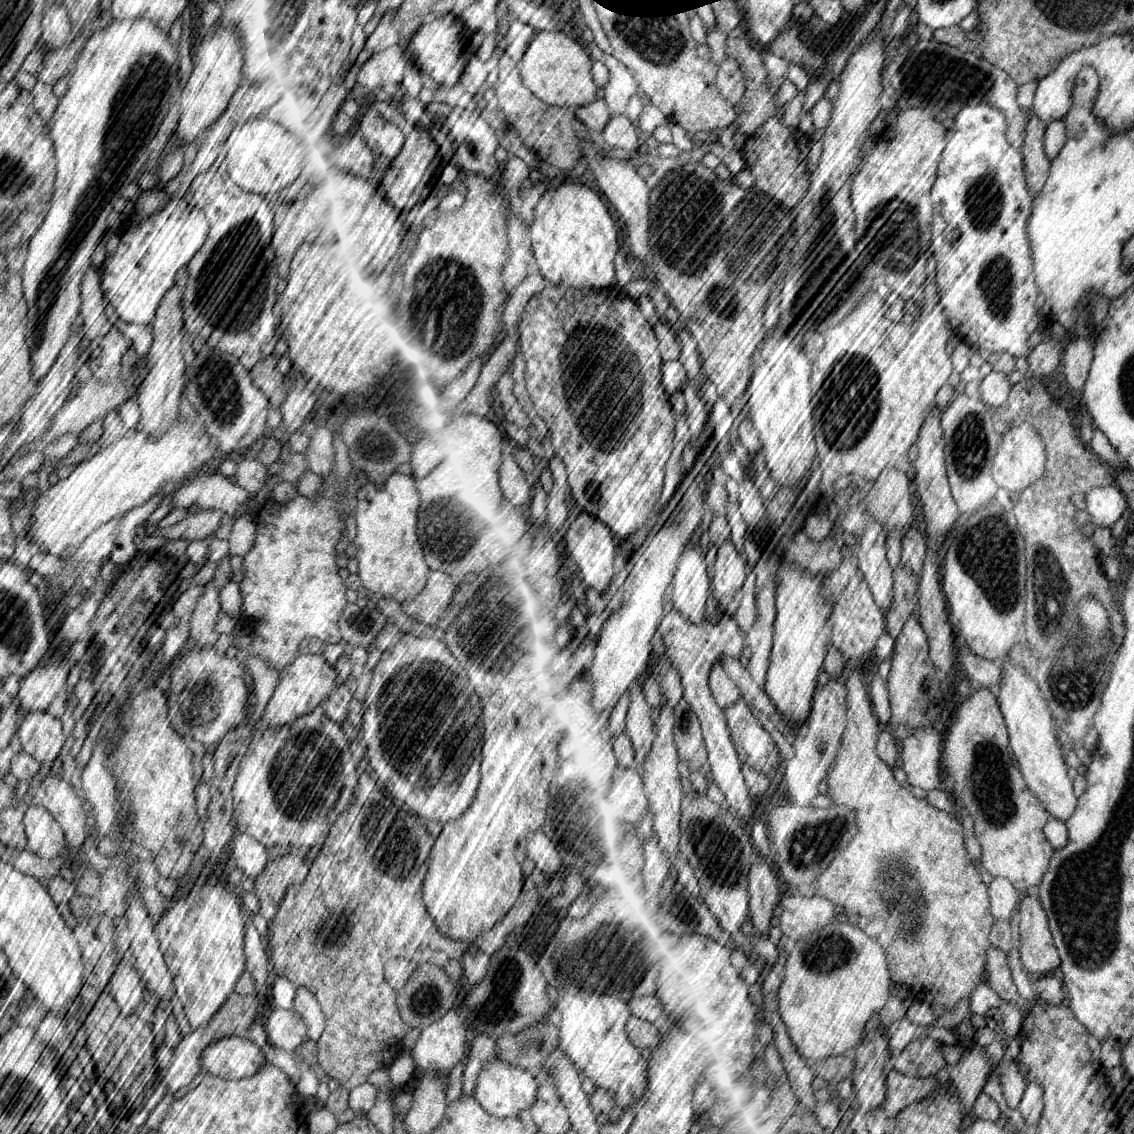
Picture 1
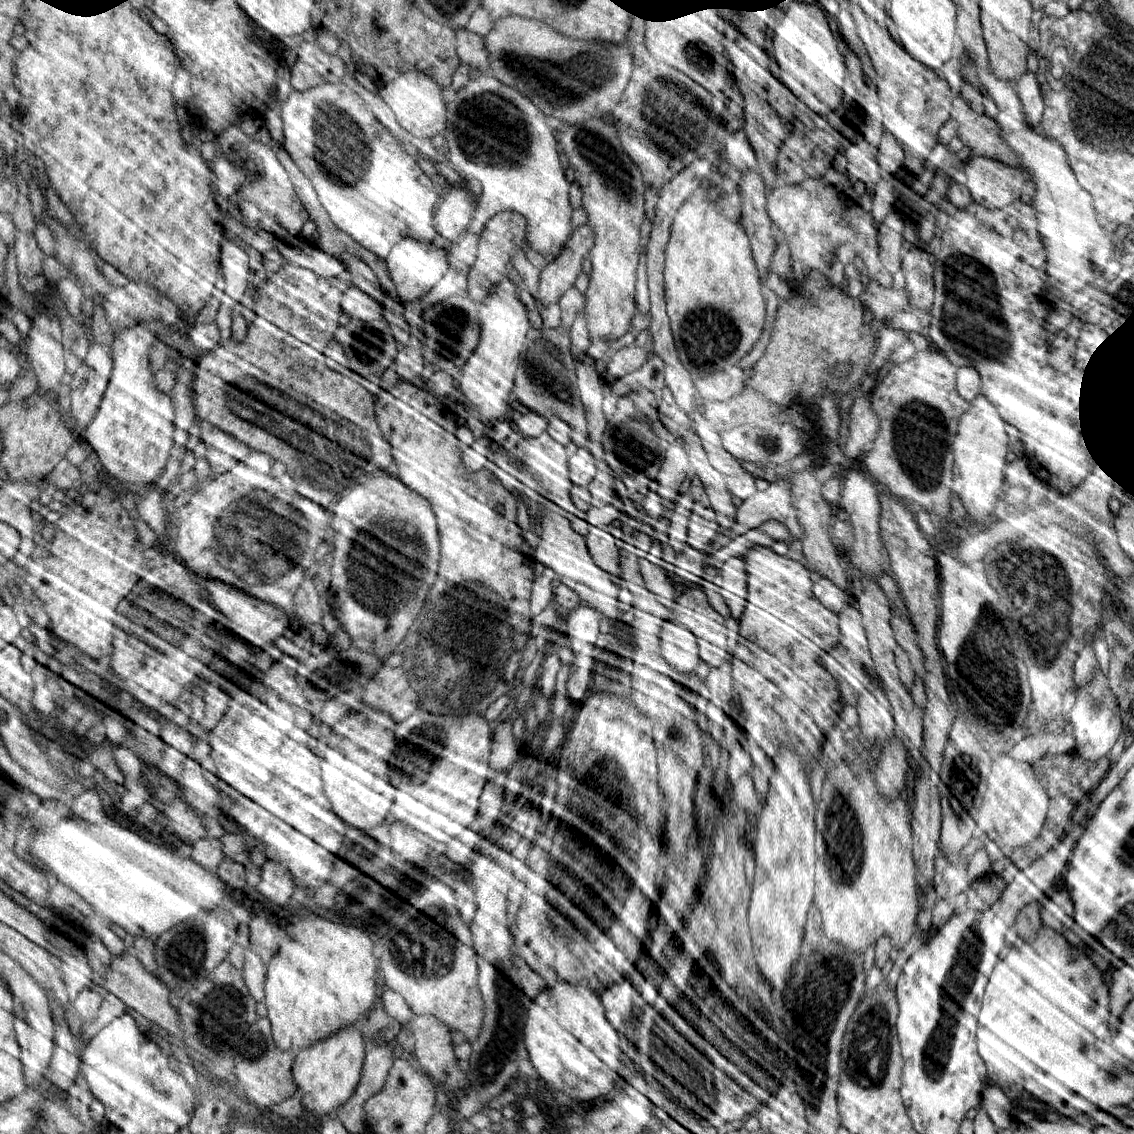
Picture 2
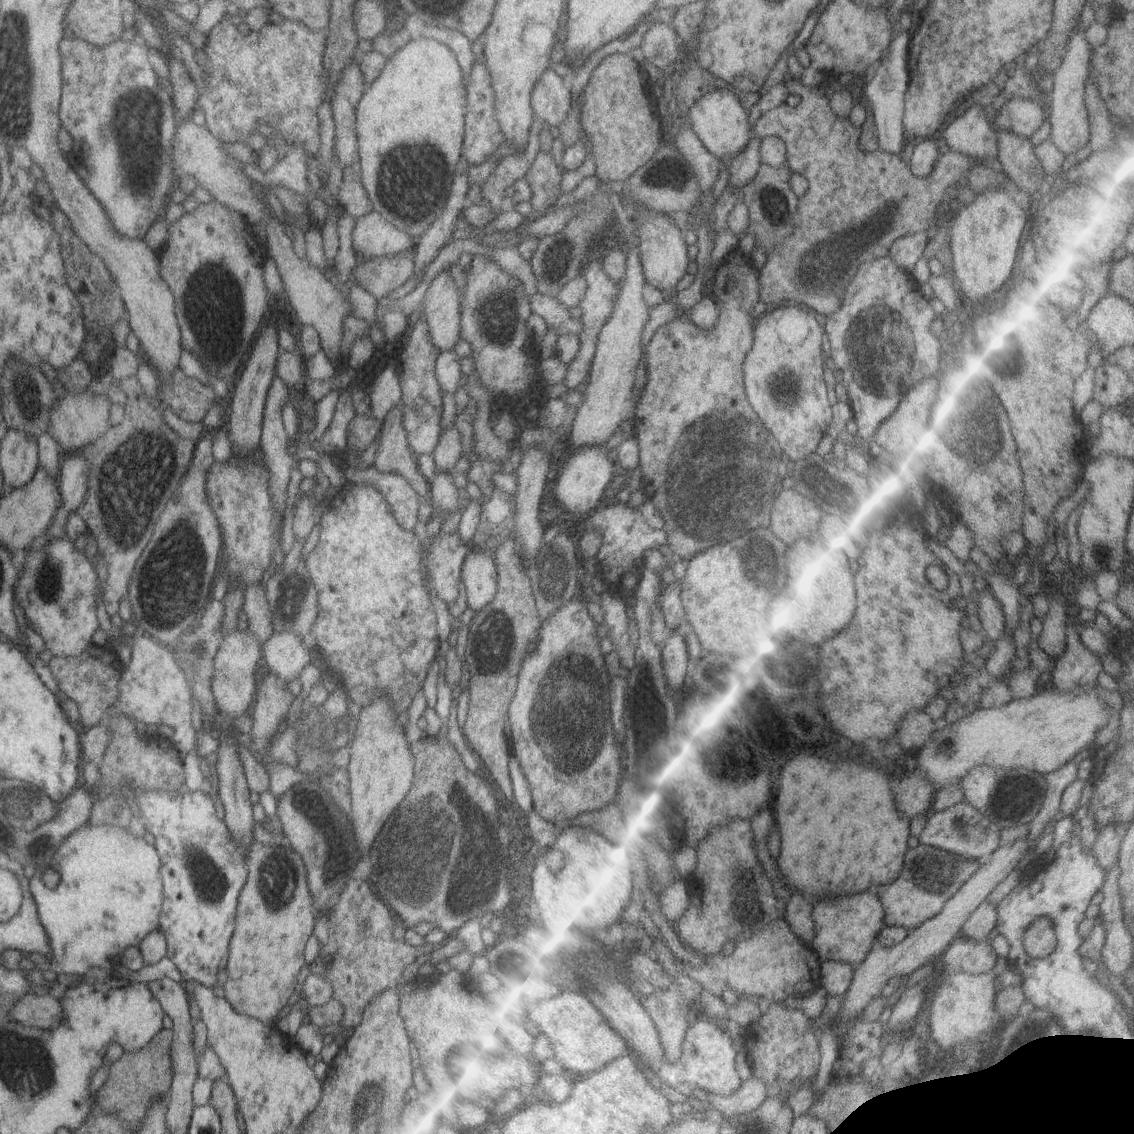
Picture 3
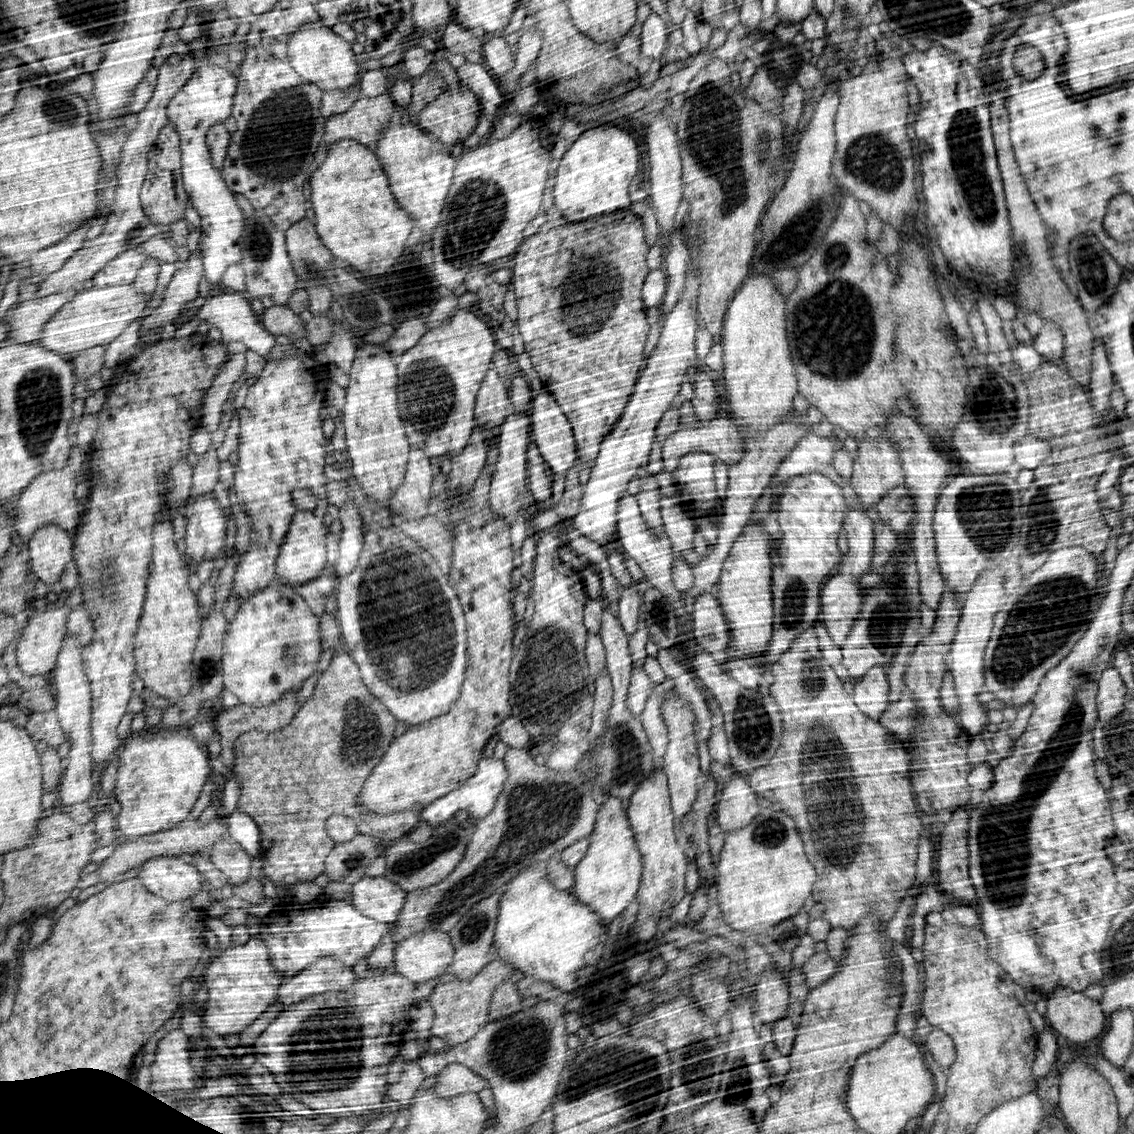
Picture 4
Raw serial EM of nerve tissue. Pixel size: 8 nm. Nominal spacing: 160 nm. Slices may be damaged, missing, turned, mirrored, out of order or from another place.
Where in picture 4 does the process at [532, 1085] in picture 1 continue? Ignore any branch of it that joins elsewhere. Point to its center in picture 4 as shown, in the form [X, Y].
[424, 957]

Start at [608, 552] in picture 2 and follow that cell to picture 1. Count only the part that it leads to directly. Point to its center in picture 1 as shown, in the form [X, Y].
[639, 726]

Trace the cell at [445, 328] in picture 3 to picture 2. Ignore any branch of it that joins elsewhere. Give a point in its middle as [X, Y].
[670, 478]

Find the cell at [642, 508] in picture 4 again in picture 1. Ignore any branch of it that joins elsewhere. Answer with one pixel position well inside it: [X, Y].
[690, 583]

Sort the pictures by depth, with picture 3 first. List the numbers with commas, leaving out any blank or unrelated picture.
3, 2, 1, 4

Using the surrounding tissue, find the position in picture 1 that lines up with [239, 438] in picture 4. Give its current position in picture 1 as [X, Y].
[237, 609]

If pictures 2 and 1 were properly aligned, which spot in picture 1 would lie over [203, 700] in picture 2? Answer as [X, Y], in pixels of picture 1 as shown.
[241, 613]

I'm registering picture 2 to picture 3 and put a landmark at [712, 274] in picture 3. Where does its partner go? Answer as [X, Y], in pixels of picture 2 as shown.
[444, 428]

